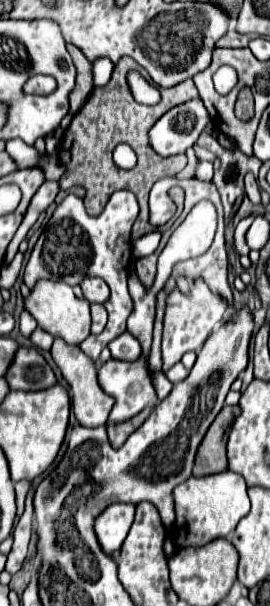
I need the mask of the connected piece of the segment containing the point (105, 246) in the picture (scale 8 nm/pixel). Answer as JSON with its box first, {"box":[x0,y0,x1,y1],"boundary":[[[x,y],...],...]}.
{"box":[24,190,138,360],"boundary":[[[128,190],[114,192],[100,216],[86,214],[82,200],[74,194],[68,194],[62,200],[62,204],[54,210],[46,228],[42,230],[36,246],[32,248],[30,260],[24,268],[24,284],[28,288],[34,288],[38,280],[60,280],[64,284],[78,286],[82,282],[82,276],[100,276],[108,284],[110,288],[110,298],[106,302],[108,324],[102,334],[88,336],[84,344],[80,344],[82,352],[92,360],[98,360],[102,348],[106,348],[108,342],[126,332],[126,320],[132,312],[132,300],[126,286],[128,264],[132,258],[130,228],[136,216],[138,216],[138,202],[136,196]]]}

